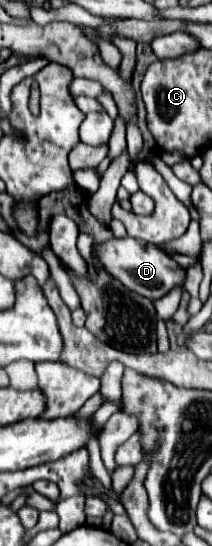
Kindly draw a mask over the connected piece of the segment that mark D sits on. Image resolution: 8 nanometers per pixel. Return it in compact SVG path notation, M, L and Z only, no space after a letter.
M112 237L104 243L98 243L98 247L94 247L94 253L98 255L96 259L102 263L102 269L108 275L112 275L122 285L126 285L126 289L136 291L138 295L144 295L152 301L166 295L172 287L180 285L186 275L184 269L158 245L152 245L148 241L134 239L134 237L122 237L122 239Z

